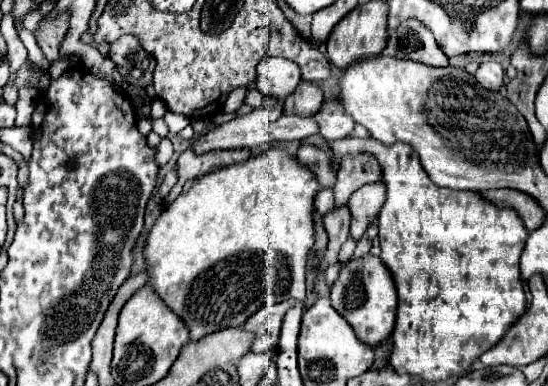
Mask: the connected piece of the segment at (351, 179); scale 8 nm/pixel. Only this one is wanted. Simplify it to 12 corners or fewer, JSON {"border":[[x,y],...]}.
{"border":[[347,154],[339,162],[335,204],[383,176],[373,154]]}

